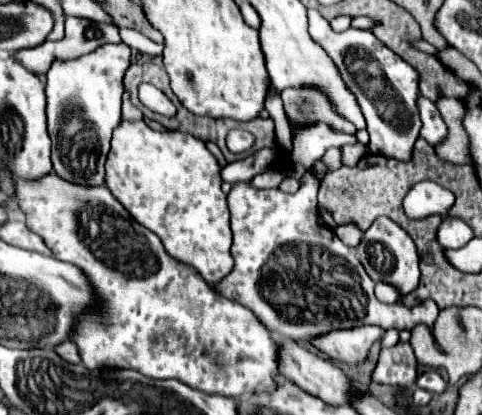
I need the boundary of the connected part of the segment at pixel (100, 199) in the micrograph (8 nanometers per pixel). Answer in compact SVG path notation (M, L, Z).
M50 173L42 181L18 181L16 197L26 213L26 225L44 239L58 261L82 269L92 285L96 303L76 315L70 335L88 371L134 369L152 379L176 379L210 395L232 399L240 399L244 393L266 393L280 377L278 341L258 317L240 303L214 293L190 265L166 255L162 241L136 223L108 187L78 189L78 185L68 185L56 173Z

